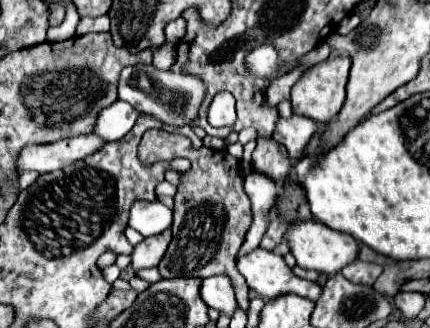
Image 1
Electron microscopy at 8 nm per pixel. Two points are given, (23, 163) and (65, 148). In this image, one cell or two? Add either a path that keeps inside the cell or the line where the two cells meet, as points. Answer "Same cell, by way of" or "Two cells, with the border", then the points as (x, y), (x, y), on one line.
Same cell, by way of (44, 154)

